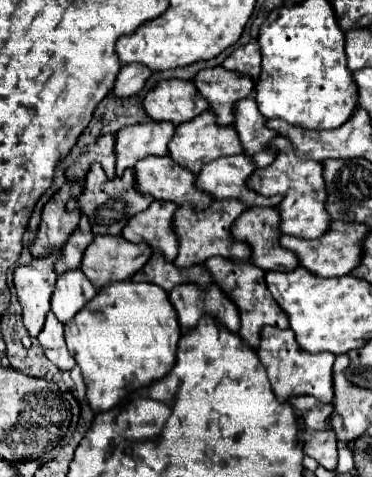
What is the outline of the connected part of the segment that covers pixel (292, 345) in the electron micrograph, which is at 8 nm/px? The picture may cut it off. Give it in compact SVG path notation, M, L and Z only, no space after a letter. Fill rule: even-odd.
M267 325L261 329L261 345L257 349L259 361L267 369L273 393L279 401L287 401L289 397L297 395L313 395L321 403L331 403L333 399L333 381L331 381L331 367L335 361L333 353L305 353L297 341L295 333L291 329L279 329Z

